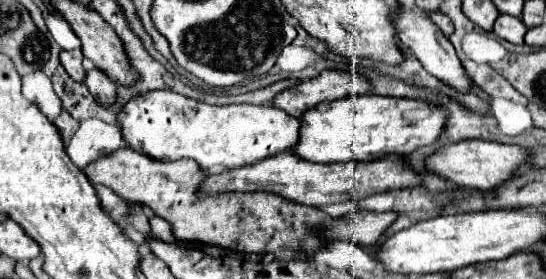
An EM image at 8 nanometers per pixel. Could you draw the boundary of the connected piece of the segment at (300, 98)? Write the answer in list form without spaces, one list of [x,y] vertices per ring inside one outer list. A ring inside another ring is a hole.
[[[324,70],[320,76],[300,82],[280,94],[276,94],[276,100],[272,100],[272,106],[288,112],[290,116],[302,116],[306,110],[314,108],[320,102],[326,100],[338,100],[352,94],[368,94],[370,82],[368,80],[356,80],[354,76],[348,76],[338,70]]]

